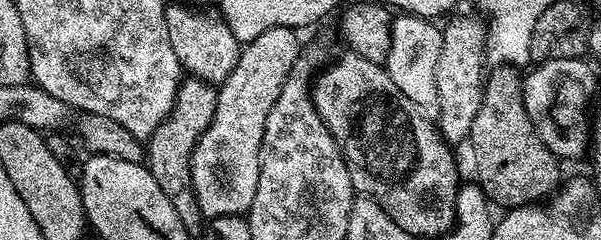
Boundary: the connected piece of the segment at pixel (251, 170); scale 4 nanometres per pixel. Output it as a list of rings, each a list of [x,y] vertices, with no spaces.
[[[270,27],[260,35],[248,38],[240,50],[239,60],[229,73],[229,77],[218,88],[217,113],[213,113],[213,121],[209,129],[197,141],[197,149],[193,149],[191,158],[191,188],[197,197],[197,205],[201,209],[204,220],[230,215],[246,216],[253,205],[253,197],[257,197],[257,177],[259,176],[259,154],[265,133],[265,121],[269,117],[269,109],[277,101],[293,65],[301,50],[301,42],[294,30],[289,27]]]

